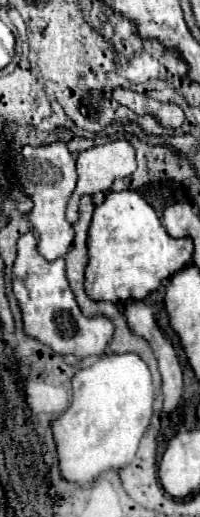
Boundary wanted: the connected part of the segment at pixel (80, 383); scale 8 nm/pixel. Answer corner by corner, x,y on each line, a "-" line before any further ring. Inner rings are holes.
105,353
73,377
71,407
53,423
61,475
89,487
107,469
121,469
137,453
137,445
153,415
153,383
147,363
137,353

